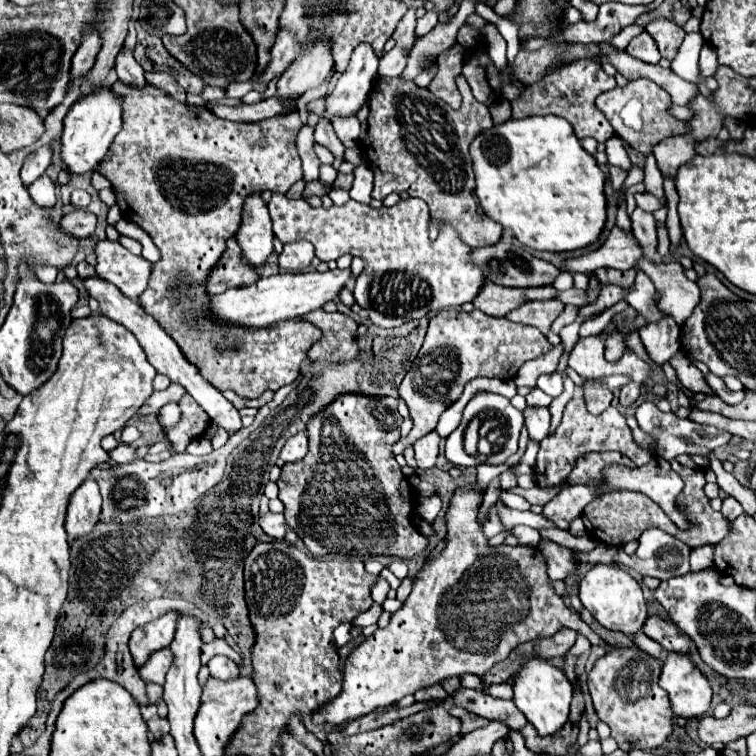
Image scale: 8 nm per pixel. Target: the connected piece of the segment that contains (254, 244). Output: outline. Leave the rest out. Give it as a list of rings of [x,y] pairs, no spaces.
[[[252,195],[244,203],[244,217],[236,233],[236,241],[242,249],[242,257],[254,269],[264,265],[270,253],[274,251],[272,249],[272,241],[274,241],[272,221],[268,215],[268,207],[260,199],[260,195]]]

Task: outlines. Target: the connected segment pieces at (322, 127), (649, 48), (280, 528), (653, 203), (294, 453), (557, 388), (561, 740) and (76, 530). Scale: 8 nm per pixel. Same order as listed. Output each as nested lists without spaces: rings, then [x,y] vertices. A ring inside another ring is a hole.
[[[320,117],[318,125],[316,125],[316,129],[314,129],[314,137],[316,137],[316,141],[318,141],[320,145],[328,147],[334,157],[340,157],[340,159],[342,159],[342,155],[344,155],[344,145],[342,145],[340,139],[336,137],[336,133],[334,133],[334,129],[332,129],[332,123],[330,123],[328,119]]]
[[[646,31],[640,33],[638,37],[634,37],[630,41],[630,45],[626,47],[626,51],[632,57],[636,57],[640,61],[646,61],[646,63],[658,63],[660,61],[660,51],[656,47],[656,41]]]
[[[266,513],[260,517],[260,527],[264,529],[266,535],[270,535],[272,539],[284,539],[286,531],[288,531],[288,523],[284,519],[284,515],[274,515],[274,513]]]
[[[636,193],[634,195],[634,199],[636,199],[636,205],[640,207],[640,209],[644,209],[644,211],[648,211],[648,213],[652,213],[652,211],[656,211],[656,209],[660,209],[664,203],[662,201],[658,201],[652,193]]]
[[[300,431],[286,441],[286,445],[280,451],[280,459],[282,461],[300,461],[306,455],[306,449],[308,449],[308,439],[306,439],[306,433]]]
[[[550,373],[550,375],[540,375],[538,377],[538,389],[542,389],[550,397],[558,397],[564,387],[562,387],[562,375],[560,373]]]
[[[576,679],[576,685],[574,685],[574,701],[572,701],[572,709],[570,709],[570,721],[554,735],[546,735],[546,737],[540,737],[536,733],[536,729],[526,723],[524,729],[522,729],[522,735],[526,739],[526,745],[530,751],[538,753],[538,755],[560,755],[564,753],[564,749],[576,741],[578,737],[578,731],[580,731],[580,719],[584,715],[584,695],[582,695],[582,689],[580,689],[580,681]]]
[[[88,477],[70,497],[68,509],[66,509],[66,531],[70,539],[82,537],[84,533],[90,533],[92,527],[100,519],[100,489],[98,483]]]

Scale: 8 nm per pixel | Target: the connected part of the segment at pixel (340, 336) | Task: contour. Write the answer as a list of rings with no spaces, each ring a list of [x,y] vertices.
[[[316,309],[308,313],[308,317],[304,319],[320,327],[324,333],[322,339],[316,345],[312,345],[312,349],[308,351],[310,361],[326,359],[326,361],[342,363],[342,361],[354,361],[360,357],[360,347],[356,343],[358,323],[350,315],[340,311],[326,313],[322,309]]]

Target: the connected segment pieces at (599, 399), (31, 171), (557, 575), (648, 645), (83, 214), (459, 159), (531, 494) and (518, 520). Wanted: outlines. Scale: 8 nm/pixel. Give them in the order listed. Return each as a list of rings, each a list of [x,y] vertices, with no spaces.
[[[584,383],[584,399],[586,399],[588,411],[590,411],[592,415],[600,415],[604,409],[610,407],[612,391],[608,391],[604,385]]]
[[[42,145],[38,151],[30,153],[26,157],[24,167],[22,167],[22,173],[20,173],[24,185],[30,185],[40,175],[44,175],[44,171],[48,169],[50,163],[52,163],[52,145]]]
[[[540,539],[538,549],[546,559],[548,577],[564,581],[566,575],[574,569],[574,563],[576,563],[576,559],[572,557],[572,551],[562,547],[562,545],[556,545],[554,541],[548,541],[548,539]]]
[[[642,631],[634,635],[633,641],[639,649],[642,649],[642,651],[652,655],[656,659],[661,659],[662,646],[647,637]]]
[[[74,209],[72,213],[64,215],[60,221],[60,229],[64,229],[64,233],[84,239],[94,235],[96,229],[96,217],[84,209]]]
[[[380,75],[356,115],[362,123],[360,143],[374,173],[374,199],[384,199],[394,191],[420,197],[430,207],[432,229],[452,225],[466,245],[484,247],[500,239],[502,227],[492,221],[476,201],[468,145],[476,133],[490,129],[494,123],[488,107],[480,105],[472,95],[464,75],[456,77],[456,85],[462,95],[460,109],[452,109],[428,87],[418,87],[414,81]]]
[[[537,485],[529,489],[516,486],[506,491],[524,497],[530,505],[546,505],[546,503],[556,495],[556,493],[544,493]]]
[[[498,497],[496,501],[496,511],[498,511],[498,517],[500,517],[500,523],[502,527],[506,529],[504,533],[508,533],[512,527],[516,525],[528,525],[528,527],[534,527],[534,529],[548,529],[548,527],[556,527],[556,523],[552,523],[548,517],[544,515],[536,515],[532,511],[516,511],[516,509],[510,509],[502,503],[502,499]]]

